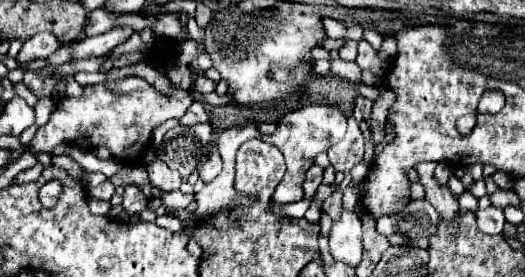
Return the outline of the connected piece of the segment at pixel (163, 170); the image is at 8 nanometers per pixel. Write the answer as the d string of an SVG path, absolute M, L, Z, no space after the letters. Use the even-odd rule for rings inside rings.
M155 159L155 161L153 161L151 165L147 165L145 169L147 169L147 175L149 175L151 185L159 187L161 191L175 191L175 189L179 189L179 185L181 185L179 173L173 173L163 161Z

